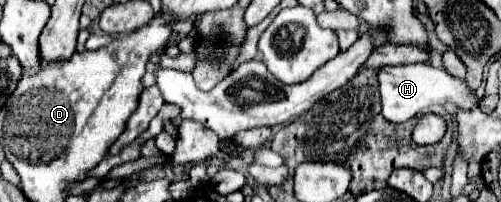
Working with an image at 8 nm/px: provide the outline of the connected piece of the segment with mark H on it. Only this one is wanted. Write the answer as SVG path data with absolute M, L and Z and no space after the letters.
M405 63L405 65L383 65L377 69L379 93L383 117L391 123L403 123L419 113L429 111L433 105L457 105L459 109L475 109L481 103L481 97L467 85L465 79L453 77L445 69L435 69L429 63Z

